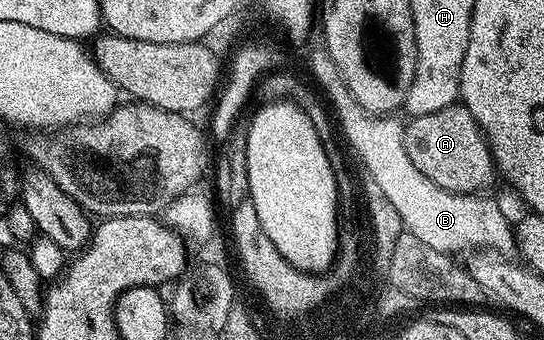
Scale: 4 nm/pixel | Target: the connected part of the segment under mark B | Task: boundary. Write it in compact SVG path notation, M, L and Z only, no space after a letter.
M317 40L312 43L309 49L309 69L312 77L317 81L316 86L325 91L326 100L332 109L337 113L336 122L340 123L344 137L347 139L350 147L355 151L358 159L365 167L365 173L375 181L388 200L396 208L397 213L403 223L404 230L415 235L421 243L441 252L447 252L451 255L457 254L457 251L479 251L486 249L492 252L498 252L502 255L512 252L516 248L516 234L512 222L508 221L500 205L493 199L487 197L488 194L469 194L449 192L438 184L432 183L413 163L407 158L407 151L403 147L403 135L405 134L404 122L399 121L395 115L374 115L369 114L361 107L358 101L350 93L350 89L343 83L342 76L339 75L339 69L335 65L334 59L324 42Z

